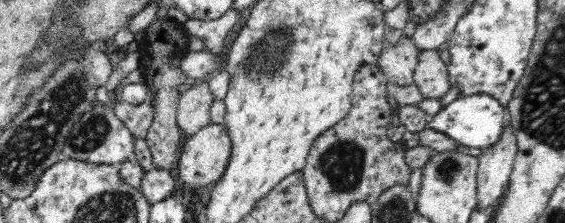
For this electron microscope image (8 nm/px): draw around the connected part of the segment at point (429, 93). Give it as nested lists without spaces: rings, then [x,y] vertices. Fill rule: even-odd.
[[[438,49],[419,51],[414,83],[424,99],[440,99],[452,88],[449,71]]]

